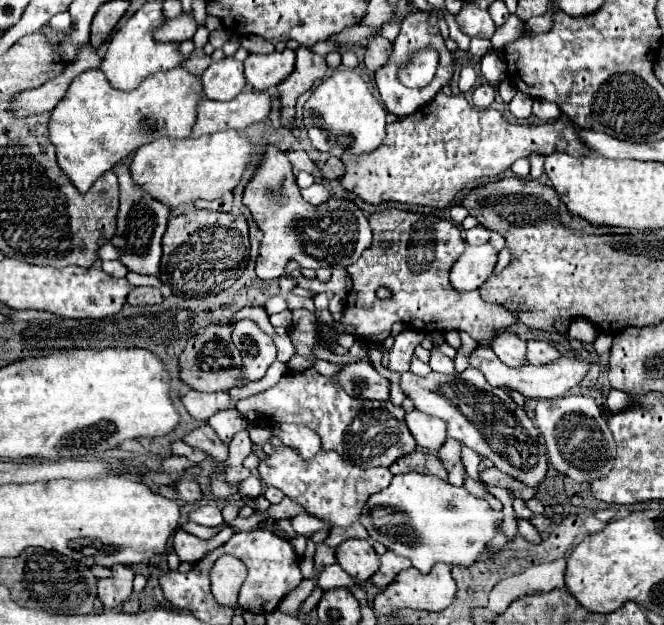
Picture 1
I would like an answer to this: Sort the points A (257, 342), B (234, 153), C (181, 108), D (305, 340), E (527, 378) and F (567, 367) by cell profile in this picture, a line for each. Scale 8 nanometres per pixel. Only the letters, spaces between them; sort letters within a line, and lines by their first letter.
A
B
C
D
E F

